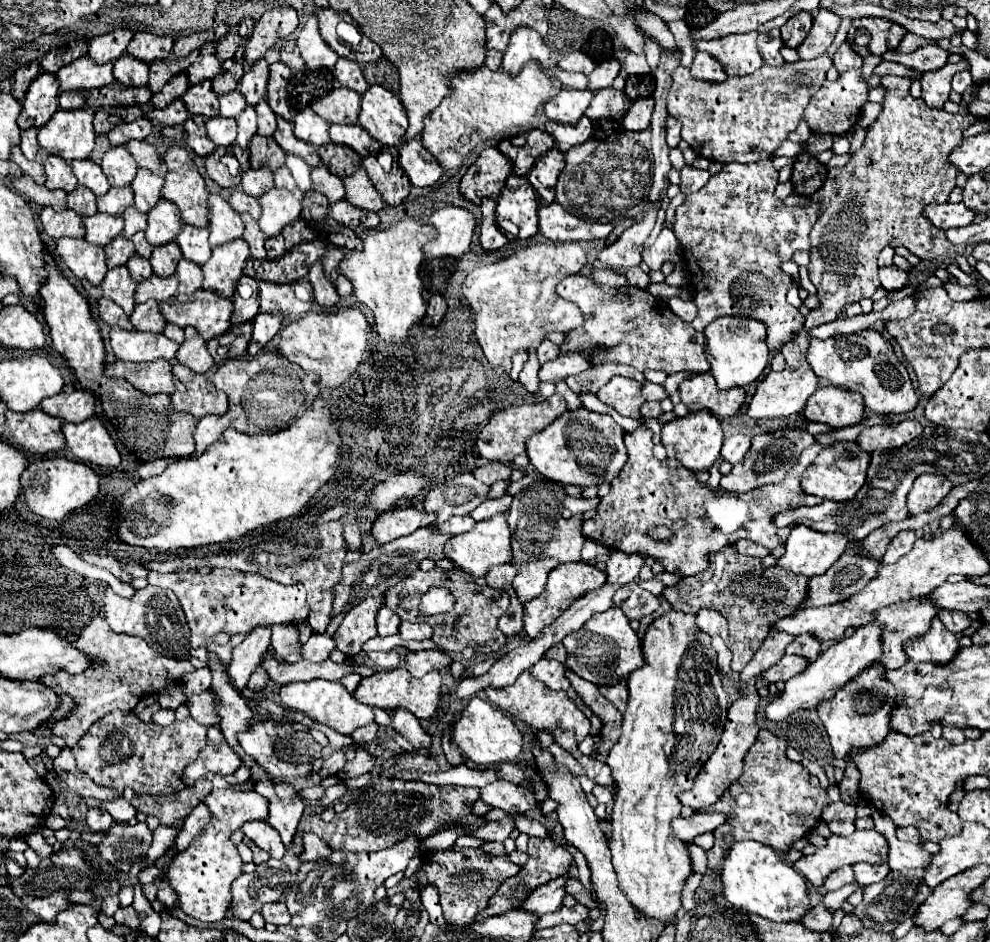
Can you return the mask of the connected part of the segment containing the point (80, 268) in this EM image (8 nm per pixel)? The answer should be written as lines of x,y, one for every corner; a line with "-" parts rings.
57,239
57,255
77,279
89,279
93,285
99,285
109,269
105,251
101,247
93,247
87,239

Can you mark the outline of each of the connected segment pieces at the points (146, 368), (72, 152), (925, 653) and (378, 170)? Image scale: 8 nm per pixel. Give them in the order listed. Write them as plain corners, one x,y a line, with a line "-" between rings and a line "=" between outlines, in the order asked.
163,359
153,363
121,363
115,361
105,371
109,377
127,379
135,389
143,393
175,393
183,391
177,377
171,373
171,365
=
91,107
81,111
57,111
47,125
39,129
39,145
53,155
61,155
67,161
87,159
95,145
=
933,619
931,629
925,637
913,639
913,643
905,643
905,653
915,663
951,663
957,655
959,641
957,637
941,623
941,619
=
369,155
363,159
363,169
367,171
369,179
373,181
375,189
381,193
381,197
387,201
387,205
399,205
403,203
403,199
409,195
411,183
407,179
407,175
401,171
397,159
393,157
393,167
391,171
385,171
379,161
377,155

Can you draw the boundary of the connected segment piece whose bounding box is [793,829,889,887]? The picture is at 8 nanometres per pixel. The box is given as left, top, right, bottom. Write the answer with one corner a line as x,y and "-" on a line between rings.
871,829
871,831
855,831
853,835
849,837
837,837
837,835
831,835
827,839
827,847
823,849
817,849
813,855
805,855
801,857
793,867
797,867
797,871
801,871
801,875
813,885
813,887
819,887
823,885
825,877
843,867
843,865
853,865
853,863
859,863
859,861
867,861
867,863
883,863
887,861
889,857
889,841
883,833

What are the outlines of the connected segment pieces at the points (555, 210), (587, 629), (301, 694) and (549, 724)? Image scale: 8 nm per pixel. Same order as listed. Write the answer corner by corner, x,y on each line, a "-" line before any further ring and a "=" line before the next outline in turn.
557,201
539,207
539,231
549,241
595,241
605,239
613,231
611,223
587,223
567,213
=
611,607
603,613
593,615
585,627
581,627
577,633
567,635
563,639
563,645
567,649
567,661
565,665
577,673
579,677
595,683
595,685
613,685
619,679
625,679
631,671
643,665
643,653
641,653
641,641
637,633
631,629
629,619
625,613
617,607
=
313,679
305,683
287,683
279,689
281,705
293,711
305,713
311,721
323,723
343,735
349,735
353,729
373,723
373,709
369,705
361,705
339,681
327,681
327,679
=
523,671
513,685
503,687
503,689
487,687
485,693
493,705
507,711
515,719
521,719
523,723
527,723
535,731
555,729
557,725
561,725
563,729
573,729
577,735
577,741
583,741
589,735
589,719
577,709
577,705
567,697
567,693
565,691
551,691
549,687
545,687
545,683
541,683
539,679
533,679
533,675
529,671

